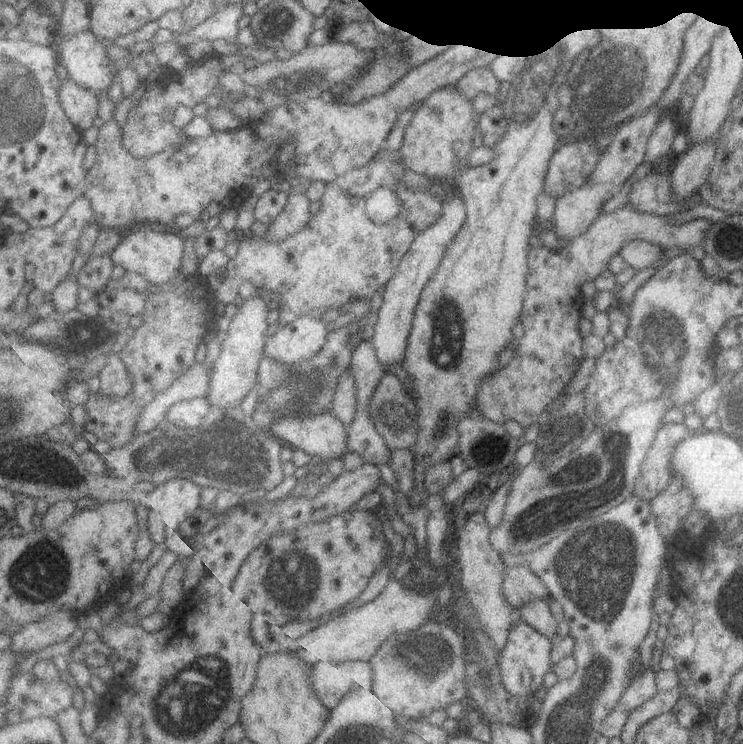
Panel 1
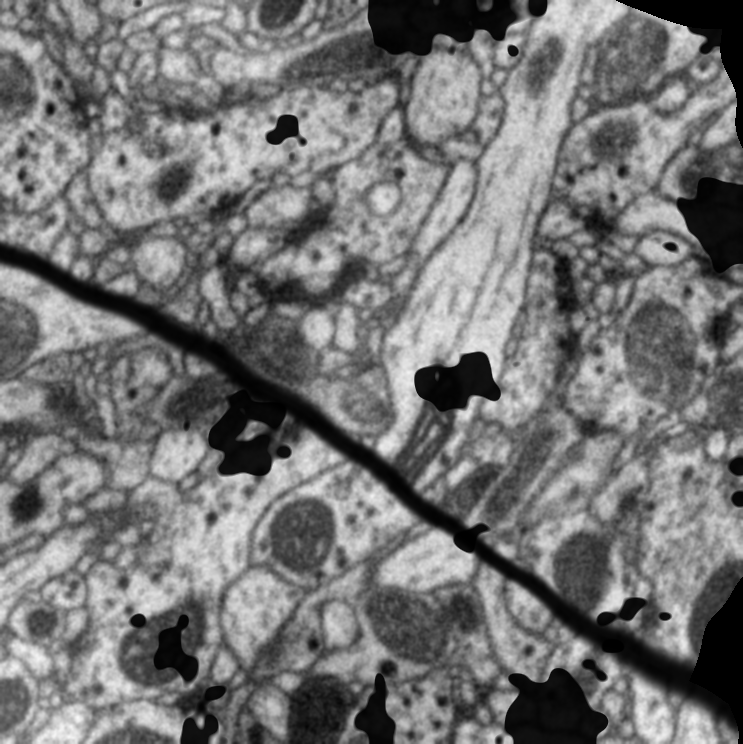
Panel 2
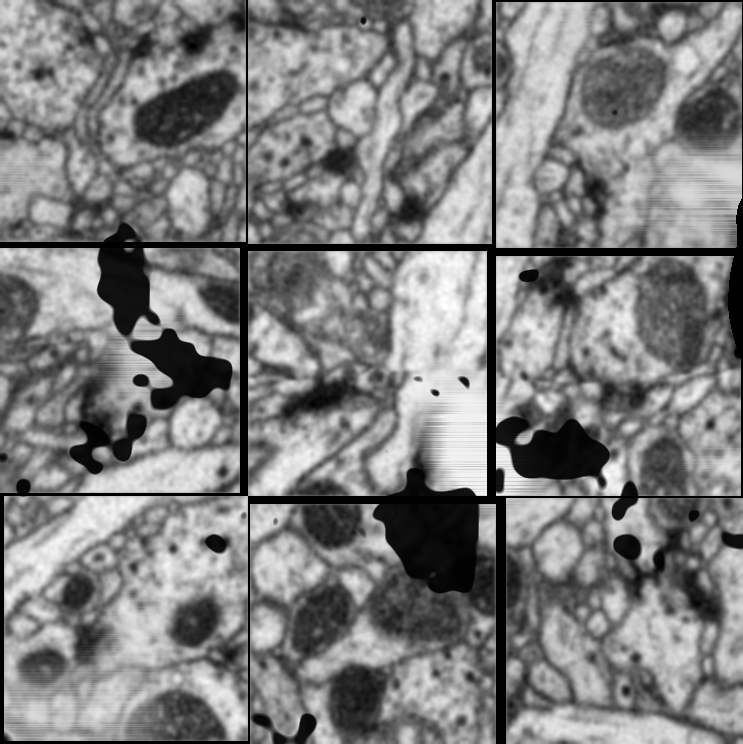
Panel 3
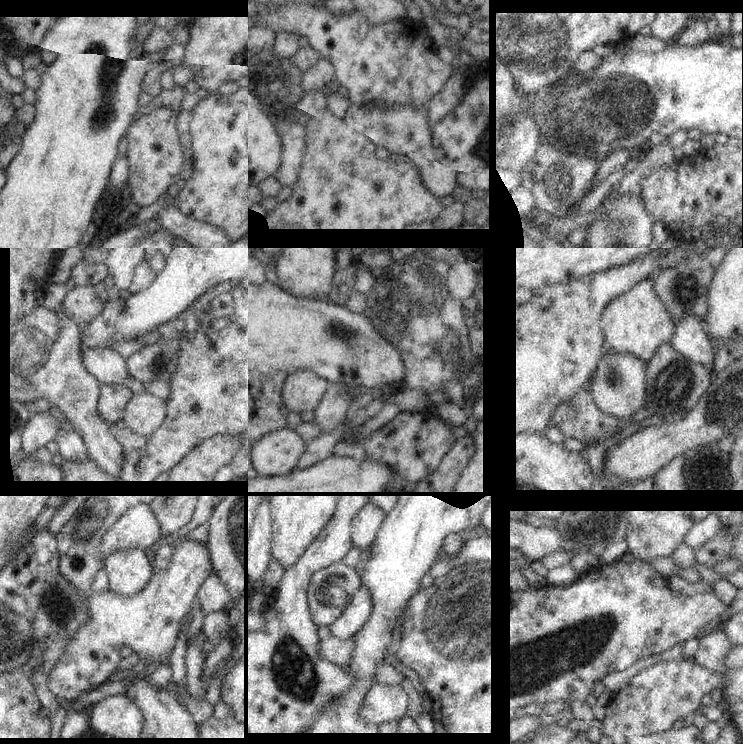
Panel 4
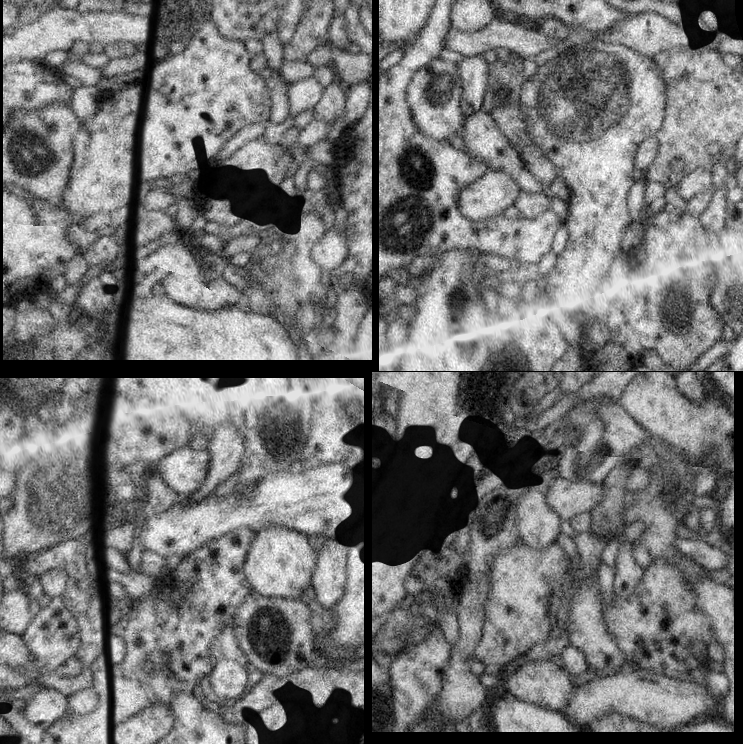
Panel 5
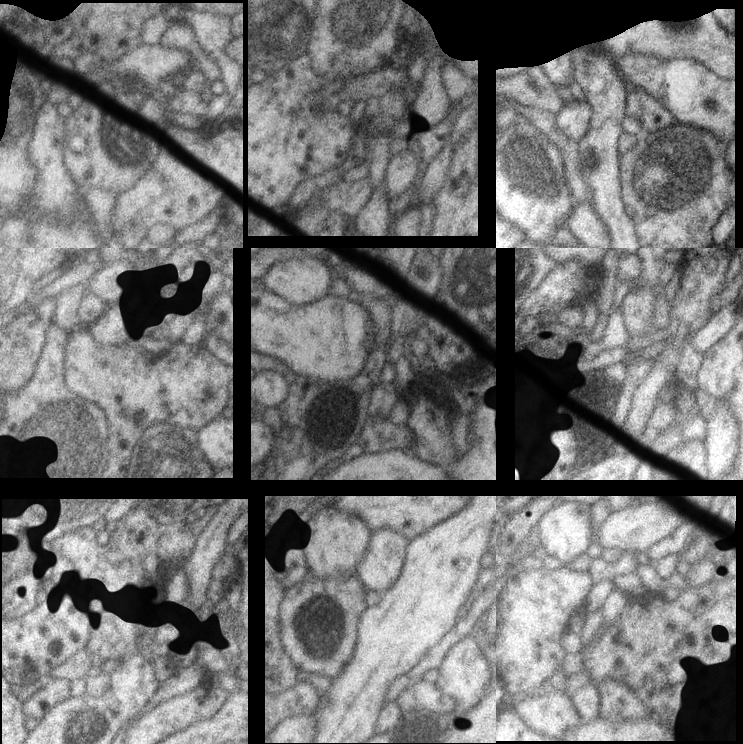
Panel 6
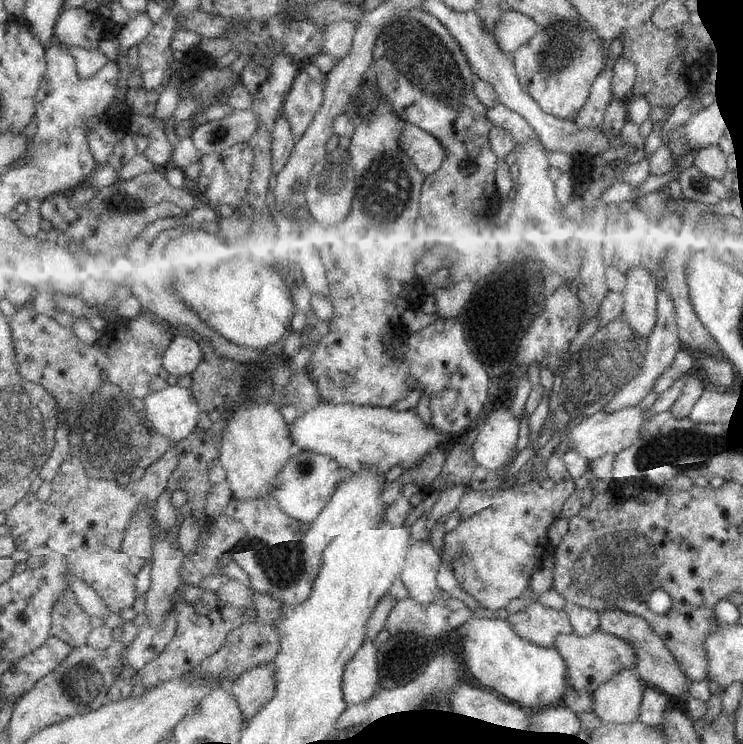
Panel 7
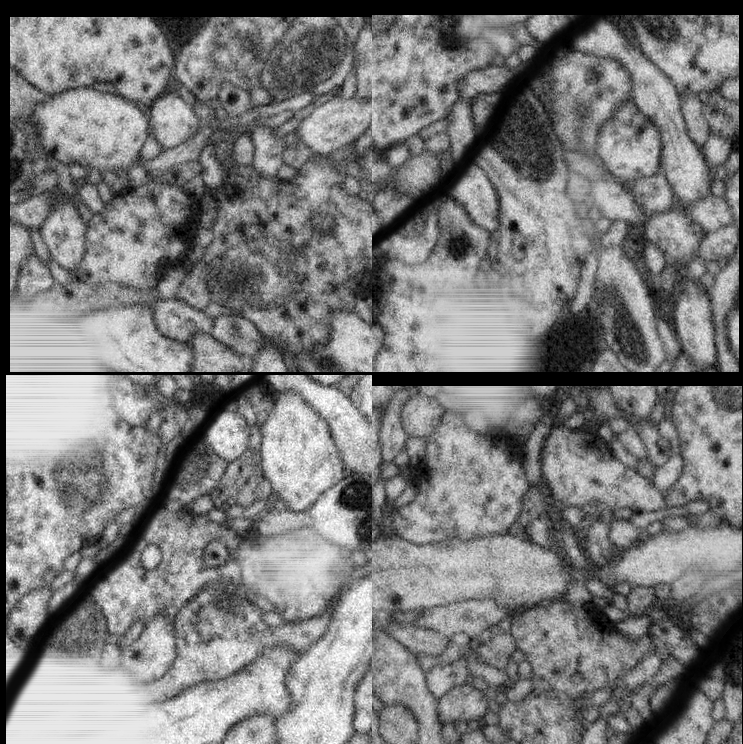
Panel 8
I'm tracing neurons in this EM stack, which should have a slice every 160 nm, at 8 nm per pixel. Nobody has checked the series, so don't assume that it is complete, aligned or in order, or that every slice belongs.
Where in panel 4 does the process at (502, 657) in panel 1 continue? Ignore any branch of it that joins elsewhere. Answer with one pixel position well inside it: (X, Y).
(129, 570)

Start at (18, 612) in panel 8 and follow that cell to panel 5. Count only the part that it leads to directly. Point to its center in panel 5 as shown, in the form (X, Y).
(13, 614)

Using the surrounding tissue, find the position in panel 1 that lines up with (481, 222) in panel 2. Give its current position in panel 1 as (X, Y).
(481, 234)

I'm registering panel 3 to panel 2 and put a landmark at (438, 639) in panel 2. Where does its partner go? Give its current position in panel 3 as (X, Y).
(471, 613)

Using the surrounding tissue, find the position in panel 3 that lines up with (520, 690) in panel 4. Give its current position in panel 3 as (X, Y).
(155, 145)

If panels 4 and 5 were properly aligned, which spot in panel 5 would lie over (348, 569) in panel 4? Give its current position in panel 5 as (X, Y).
(457, 59)

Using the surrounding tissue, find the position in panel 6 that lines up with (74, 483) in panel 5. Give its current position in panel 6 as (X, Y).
(66, 445)

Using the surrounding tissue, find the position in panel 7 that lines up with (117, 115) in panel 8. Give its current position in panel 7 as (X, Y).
(432, 427)

